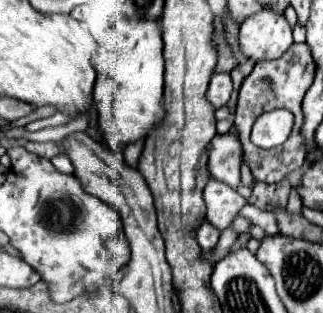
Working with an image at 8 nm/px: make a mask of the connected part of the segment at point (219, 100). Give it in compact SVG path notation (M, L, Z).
M216 72L210 80L210 88L208 88L208 100L212 102L214 108L224 106L230 100L232 94L232 78L228 72Z

